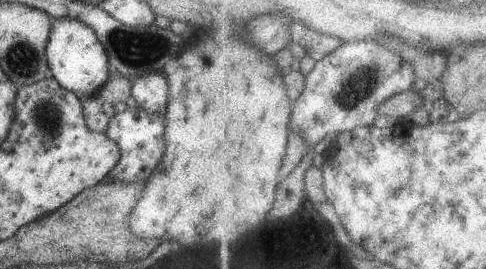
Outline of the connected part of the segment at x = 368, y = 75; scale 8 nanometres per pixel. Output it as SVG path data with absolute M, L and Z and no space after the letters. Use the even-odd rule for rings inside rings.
M378 40L346 42L336 51L327 55L322 61L316 63L315 69L307 75L307 88L294 103L291 129L304 134L314 149L330 134L339 135L342 132L354 132L358 128L371 126L377 123L379 105L397 96L399 93L415 89L414 83L418 81L413 63L402 54L391 50Z

